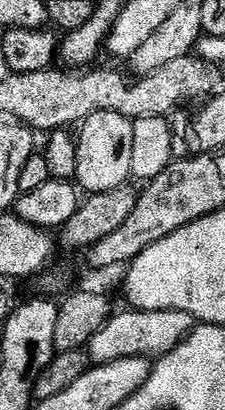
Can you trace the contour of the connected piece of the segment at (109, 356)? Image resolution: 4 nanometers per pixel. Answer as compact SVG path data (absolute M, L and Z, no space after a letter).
M179 310L132 311L110 315L108 322L89 339L87 355L94 365L119 362L132 356L160 358L178 348L195 327L193 316Z

